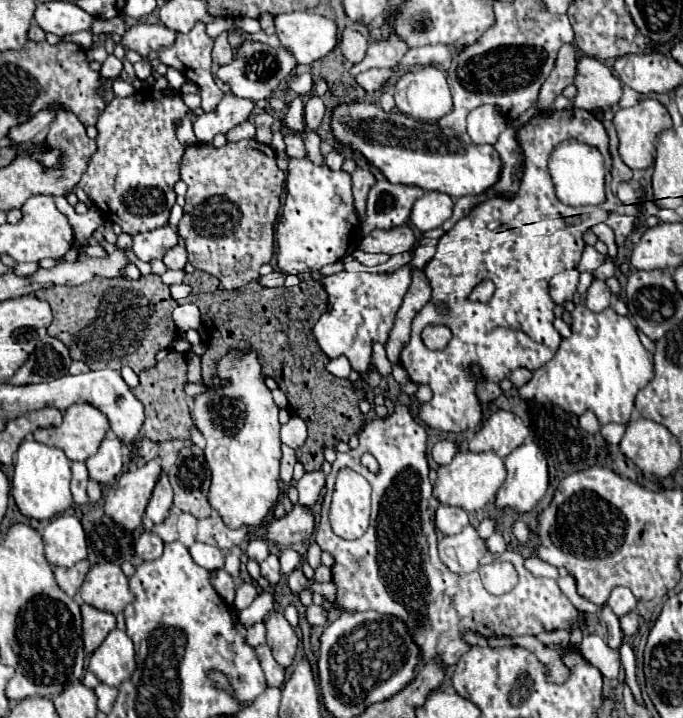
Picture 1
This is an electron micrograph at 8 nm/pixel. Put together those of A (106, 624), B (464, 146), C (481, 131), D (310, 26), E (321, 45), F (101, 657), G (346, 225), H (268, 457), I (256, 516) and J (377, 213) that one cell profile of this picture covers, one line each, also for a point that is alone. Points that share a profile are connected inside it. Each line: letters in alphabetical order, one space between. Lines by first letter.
A
B
C
D E
F
G
H I
J

